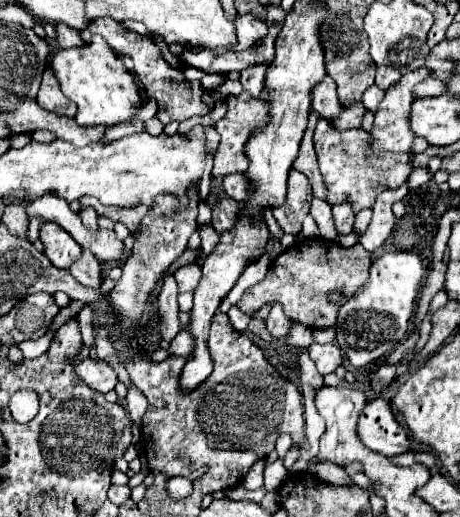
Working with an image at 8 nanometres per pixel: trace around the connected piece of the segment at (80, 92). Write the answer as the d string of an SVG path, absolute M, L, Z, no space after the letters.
M94 36L90 44L58 50L52 56L50 66L60 82L64 96L78 106L76 122L80 126L114 126L134 118L132 108L140 102L138 86L132 74L124 68L118 54L112 48L106 48L106 42L102 42L98 36Z

